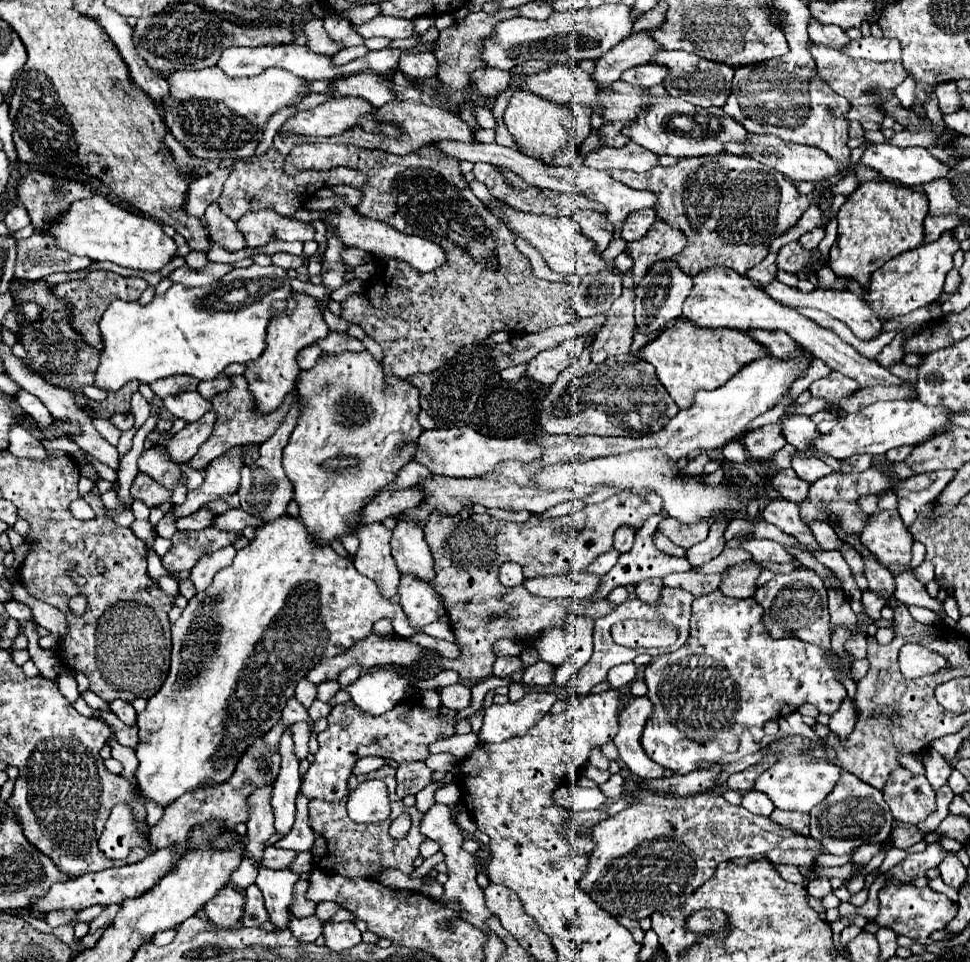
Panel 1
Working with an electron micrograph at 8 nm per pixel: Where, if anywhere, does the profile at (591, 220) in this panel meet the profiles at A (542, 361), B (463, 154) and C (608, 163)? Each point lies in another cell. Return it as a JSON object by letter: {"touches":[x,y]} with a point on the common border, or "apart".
{"A":"apart","B":{"touches":[612,231]},"C":"apart"}

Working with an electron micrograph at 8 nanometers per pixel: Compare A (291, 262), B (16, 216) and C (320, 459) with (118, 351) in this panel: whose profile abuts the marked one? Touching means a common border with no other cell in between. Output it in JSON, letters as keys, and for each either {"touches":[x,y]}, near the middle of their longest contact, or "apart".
{"A":{"touches":[280,266]},"B":"apart","C":"apart"}

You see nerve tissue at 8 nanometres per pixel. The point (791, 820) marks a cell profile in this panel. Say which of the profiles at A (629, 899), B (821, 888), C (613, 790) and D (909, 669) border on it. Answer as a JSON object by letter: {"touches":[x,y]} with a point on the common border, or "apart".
{"A":{"touches":[787,828]},"B":"apart","C":"apart","D":"apart"}

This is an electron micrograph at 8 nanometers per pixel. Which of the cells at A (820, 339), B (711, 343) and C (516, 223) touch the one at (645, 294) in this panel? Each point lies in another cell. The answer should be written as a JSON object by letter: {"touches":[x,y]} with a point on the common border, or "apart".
{"A":{"touches":[688,296]},"B":{"touches":[672,322]},"C":"apart"}

